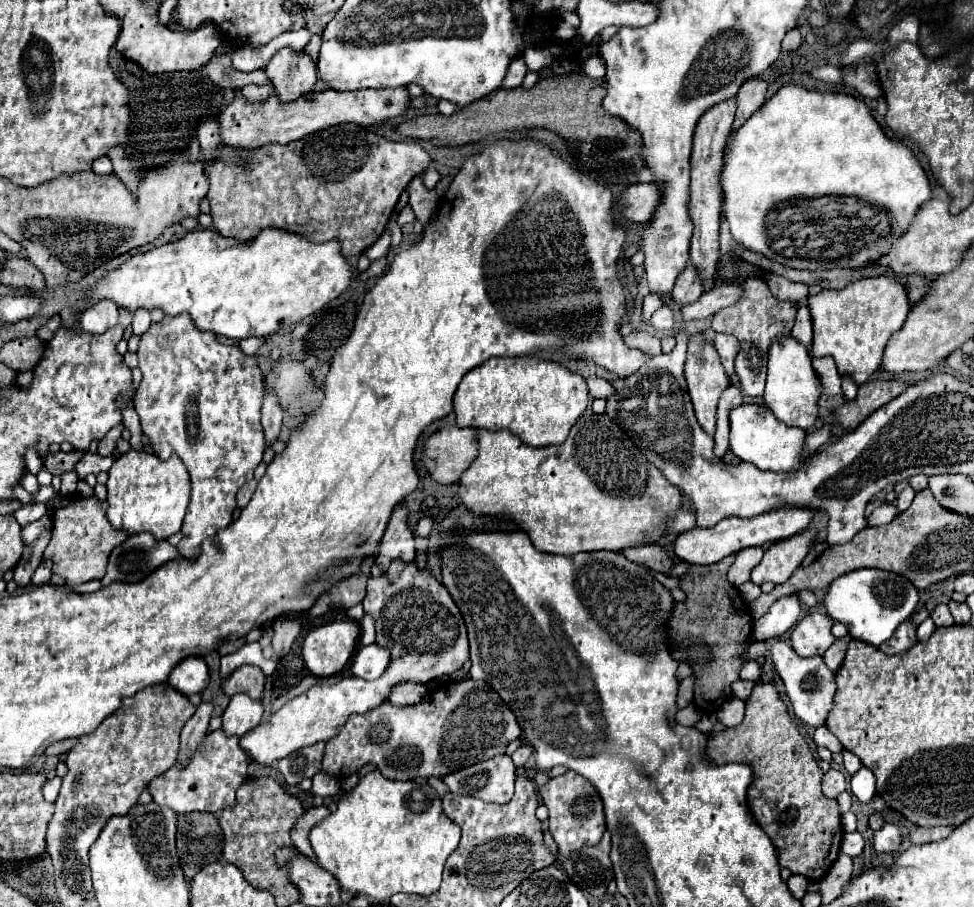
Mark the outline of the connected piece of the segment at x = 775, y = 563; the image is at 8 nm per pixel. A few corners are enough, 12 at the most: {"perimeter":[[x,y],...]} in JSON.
{"perimeter":[[814,531],[774,543],[754,567],[756,585],[788,581],[810,551]]}

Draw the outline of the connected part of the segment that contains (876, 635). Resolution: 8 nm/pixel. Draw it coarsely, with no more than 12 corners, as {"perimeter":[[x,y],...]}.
{"perimeter":[[880,569],[838,577],[830,619],[880,647],[918,609],[918,589]]}

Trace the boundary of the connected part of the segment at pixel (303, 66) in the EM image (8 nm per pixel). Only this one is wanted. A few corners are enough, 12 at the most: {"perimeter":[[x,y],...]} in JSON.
{"perimeter":[[304,49],[276,51],[264,71],[284,101],[314,91],[316,63]]}

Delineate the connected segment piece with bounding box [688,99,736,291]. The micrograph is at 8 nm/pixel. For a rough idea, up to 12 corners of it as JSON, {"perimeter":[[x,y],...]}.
{"perimeter":[[734,99],[696,125],[690,261],[712,289]]}

